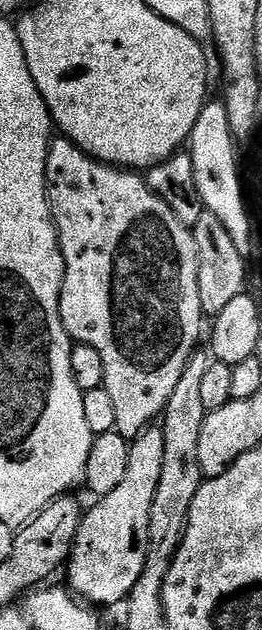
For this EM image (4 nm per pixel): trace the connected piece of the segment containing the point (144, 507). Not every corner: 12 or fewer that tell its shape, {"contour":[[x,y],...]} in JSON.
{"contour":[[164,432],[131,440],[130,465],[83,512],[67,586],[123,604],[148,556]]}

